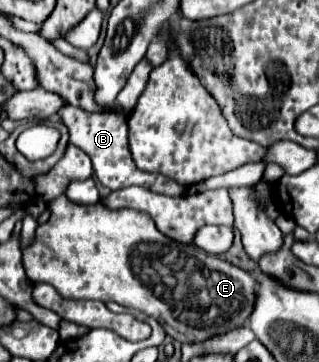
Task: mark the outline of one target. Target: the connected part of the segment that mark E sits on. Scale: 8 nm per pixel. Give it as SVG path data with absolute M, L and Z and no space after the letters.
M65 195L47 205L51 211L49 221L37 225L33 243L23 249L23 269L31 281L53 285L61 297L99 299L105 303L115 301L145 315L153 315L161 321L167 335L181 343L203 341L211 335L241 327L249 319L255 299L255 277L193 245L183 245L161 235L147 213L135 209L109 209L103 203L79 205Z

